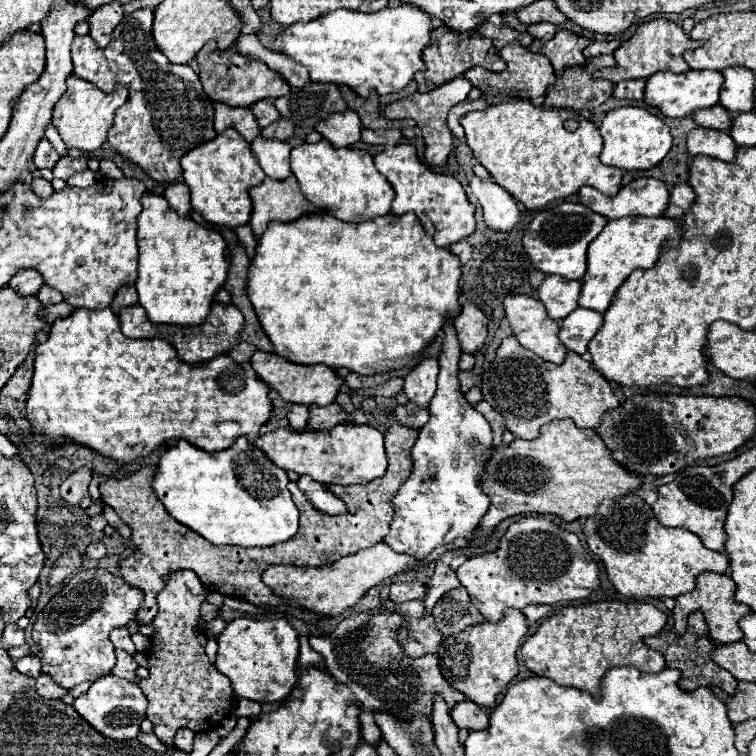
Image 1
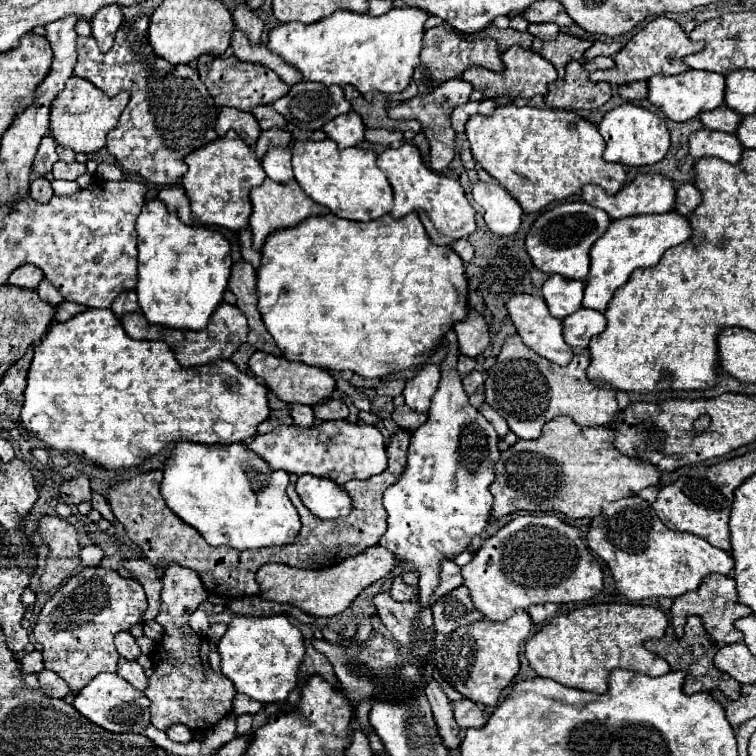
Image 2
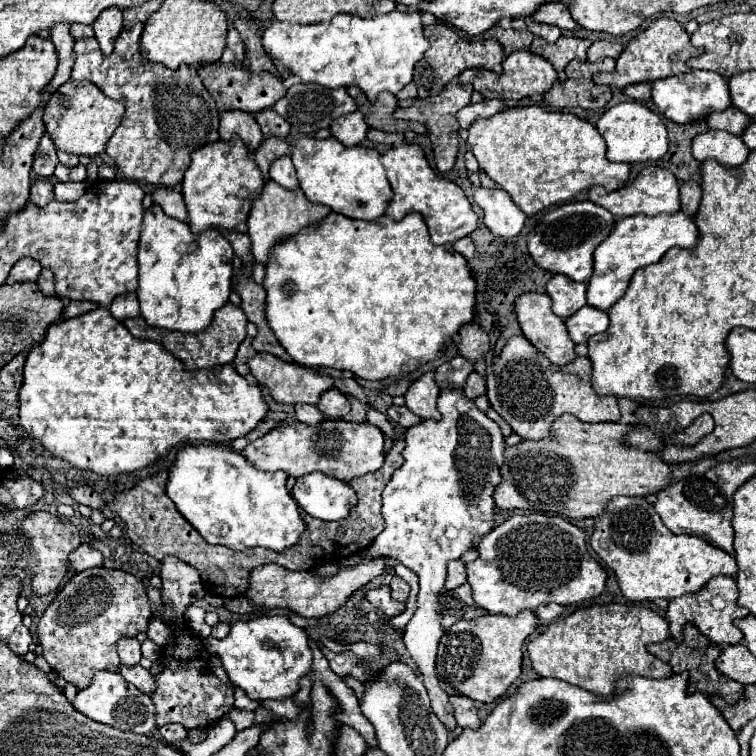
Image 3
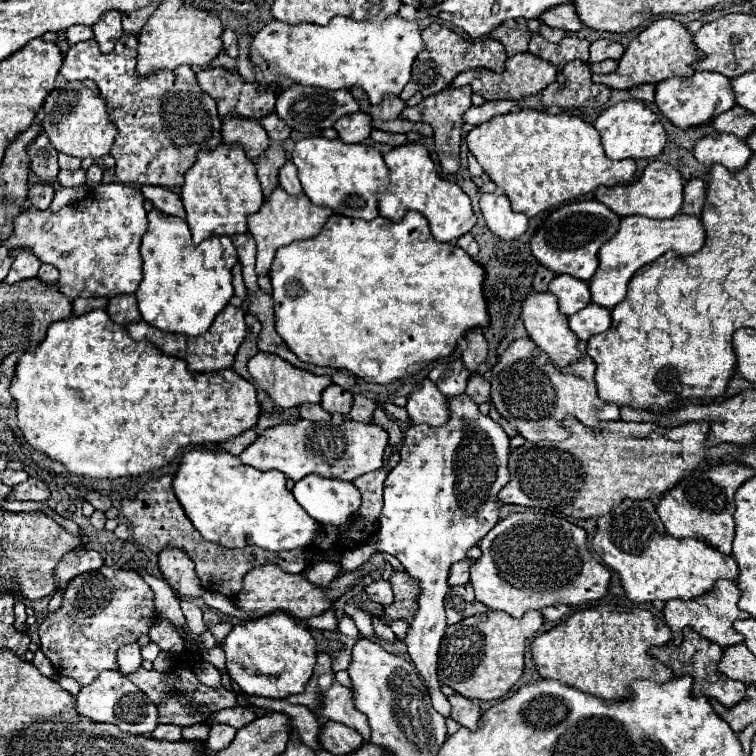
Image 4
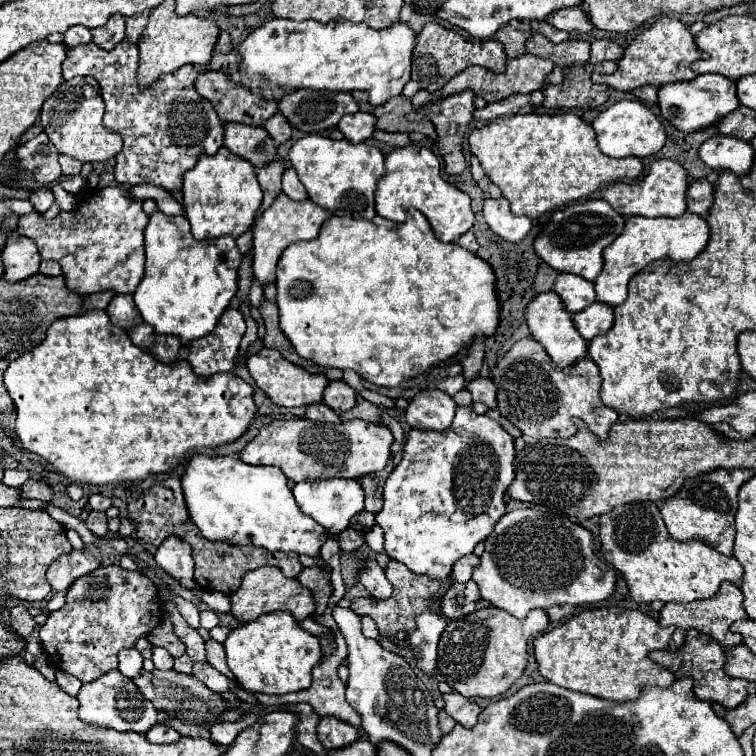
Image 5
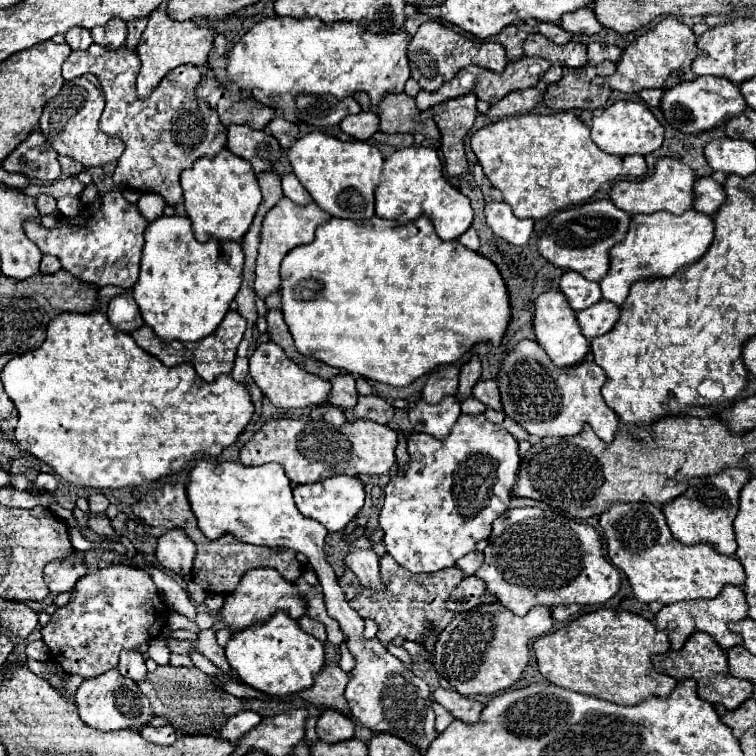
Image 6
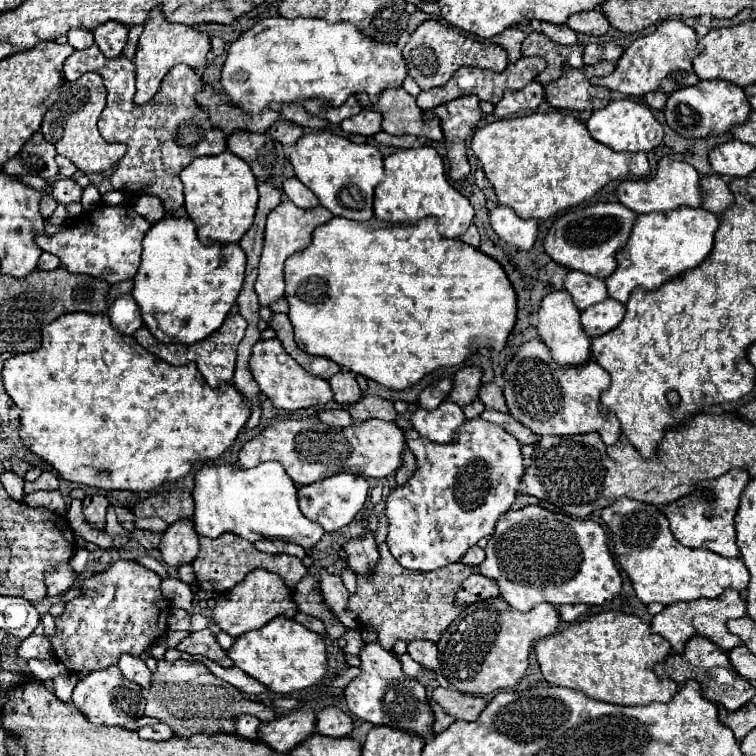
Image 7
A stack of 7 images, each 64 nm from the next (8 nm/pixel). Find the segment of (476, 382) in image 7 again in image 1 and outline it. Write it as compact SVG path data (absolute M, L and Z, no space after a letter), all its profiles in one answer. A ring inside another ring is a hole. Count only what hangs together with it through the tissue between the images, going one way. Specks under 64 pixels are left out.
M464 302L462 312L452 322L454 322L454 328L458 332L462 352L474 354L484 346L486 336L488 336L486 316L474 304Z

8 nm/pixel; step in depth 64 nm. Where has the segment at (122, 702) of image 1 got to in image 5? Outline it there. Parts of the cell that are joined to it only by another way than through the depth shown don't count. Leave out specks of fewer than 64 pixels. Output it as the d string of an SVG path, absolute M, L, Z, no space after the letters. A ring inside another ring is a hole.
M110 670L98 680L90 684L82 684L80 720L84 720L86 724L100 726L100 728L114 728L120 732L132 730L132 732L144 734L148 732L148 728L152 728L158 722L158 716L156 716L156 708L152 706L152 702L140 694L138 686L130 678L122 676L118 670Z

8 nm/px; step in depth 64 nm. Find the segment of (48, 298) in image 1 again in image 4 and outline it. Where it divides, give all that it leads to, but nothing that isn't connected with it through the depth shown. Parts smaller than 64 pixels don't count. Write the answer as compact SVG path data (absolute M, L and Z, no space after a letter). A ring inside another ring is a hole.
M42 264L38 278L44 280L44 282L56 282L58 280L58 268L52 266L52 264Z

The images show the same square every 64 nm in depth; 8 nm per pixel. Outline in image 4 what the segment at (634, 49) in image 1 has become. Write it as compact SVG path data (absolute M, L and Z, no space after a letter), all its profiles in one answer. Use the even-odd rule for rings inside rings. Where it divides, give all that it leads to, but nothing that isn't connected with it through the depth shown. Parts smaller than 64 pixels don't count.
M658 18L628 44L624 56L618 62L616 72L594 74L592 80L596 84L604 84L608 88L630 90L632 86L640 86L640 84L646 84L646 82L658 84L662 80L670 80L670 78L676 78L676 76L690 78L694 74L692 62L696 62L696 60L700 60L700 52L694 46L692 34L678 20Z

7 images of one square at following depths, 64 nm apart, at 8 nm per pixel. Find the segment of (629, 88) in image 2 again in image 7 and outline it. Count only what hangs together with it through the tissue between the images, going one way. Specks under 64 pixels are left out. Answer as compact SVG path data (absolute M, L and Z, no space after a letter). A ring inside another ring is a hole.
M650 92L650 94L644 96L644 100L646 100L646 104L648 104L652 110L664 110L668 96L666 96L664 92Z

